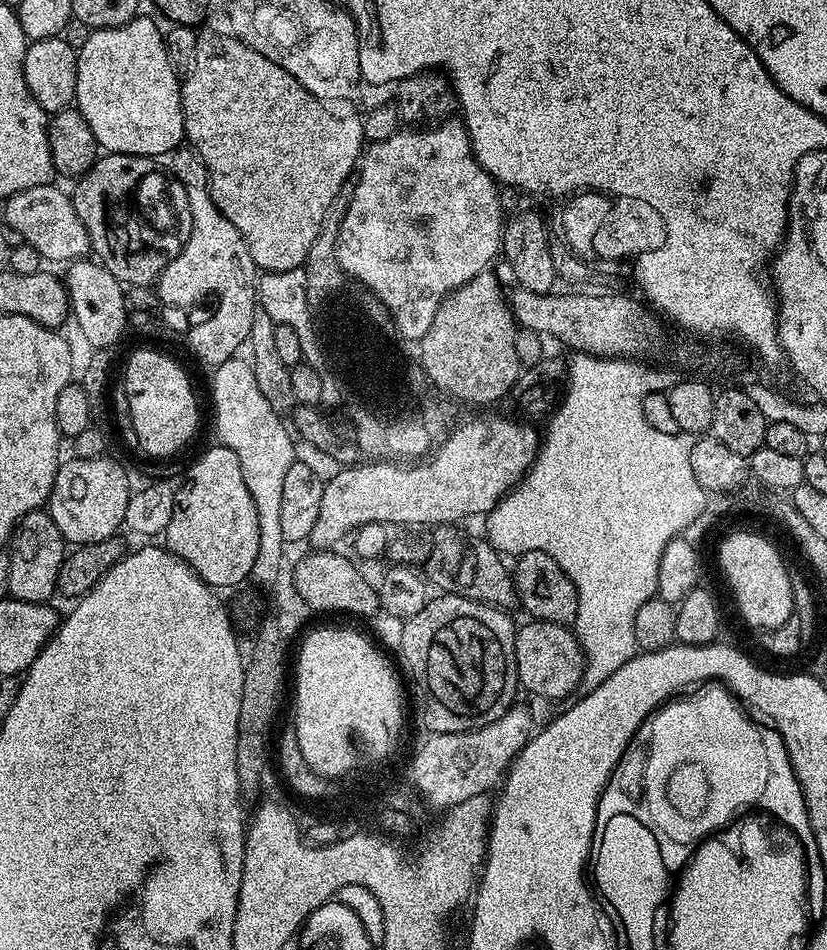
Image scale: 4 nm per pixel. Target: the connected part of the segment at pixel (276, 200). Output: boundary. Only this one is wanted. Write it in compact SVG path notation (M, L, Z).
M212 36L206 42L201 42L196 48L196 69L190 73L190 80L192 80L192 84L184 82L180 86L184 135L187 143L189 145L192 143L196 147L197 154L195 153L195 155L198 157L199 163L204 165L204 171L208 173L208 192L212 196L212 201L216 203L218 210L227 220L234 222L238 234L242 234L257 269L263 270L265 273L299 269L307 261L310 248L315 245L316 240L321 239L320 227L328 220L328 207L334 192L340 186L340 180L343 180L343 177L347 175L356 151L365 145L363 121L354 116L335 116L328 109L331 107L314 94L310 94L310 90L306 90L306 86L302 86L298 82L298 78L286 74L286 70L282 70L282 66L278 66L270 58L256 53L250 46L235 38L223 40L220 36Z

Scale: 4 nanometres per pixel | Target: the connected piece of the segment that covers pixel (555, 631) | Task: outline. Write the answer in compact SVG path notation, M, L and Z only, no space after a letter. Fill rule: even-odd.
M527 621L521 629L524 632L522 648L522 674L529 695L554 700L566 697L576 686L581 685L584 676L584 652L577 642L575 633L567 626L544 621Z

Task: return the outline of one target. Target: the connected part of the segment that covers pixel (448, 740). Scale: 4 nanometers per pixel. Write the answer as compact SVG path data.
M513 706L502 714L499 724L493 724L491 728L485 726L484 732L472 731L472 736L439 733L438 738L423 741L423 752L414 752L416 762L410 766L410 771L429 799L447 809L466 802L466 798L474 794L491 793L533 735L531 714L524 708Z

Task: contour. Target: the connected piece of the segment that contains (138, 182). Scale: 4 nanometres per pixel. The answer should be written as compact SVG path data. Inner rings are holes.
M109 152L75 181L76 189L70 192L74 210L88 231L95 259L125 286L155 285L165 266L184 247L185 237L179 236L176 212L168 197L168 180L156 164L150 156Z

